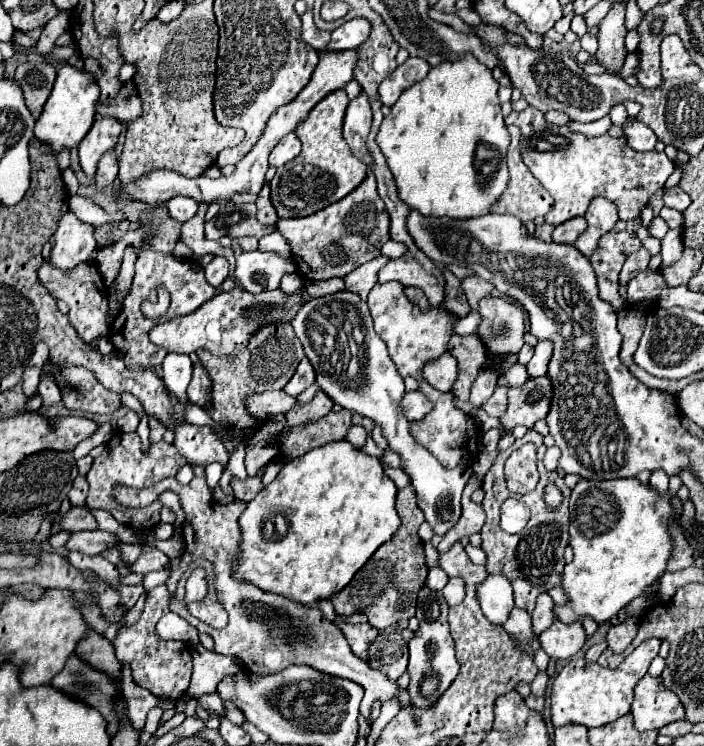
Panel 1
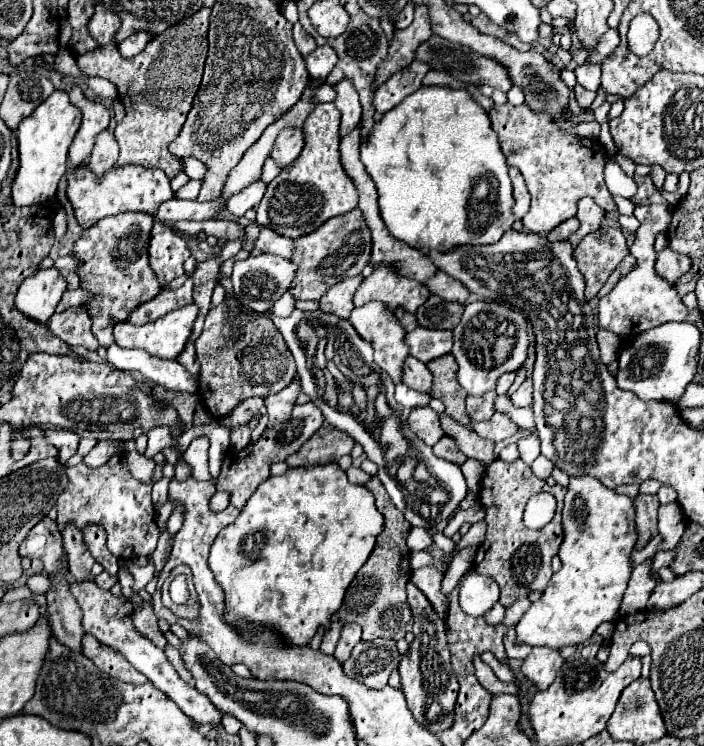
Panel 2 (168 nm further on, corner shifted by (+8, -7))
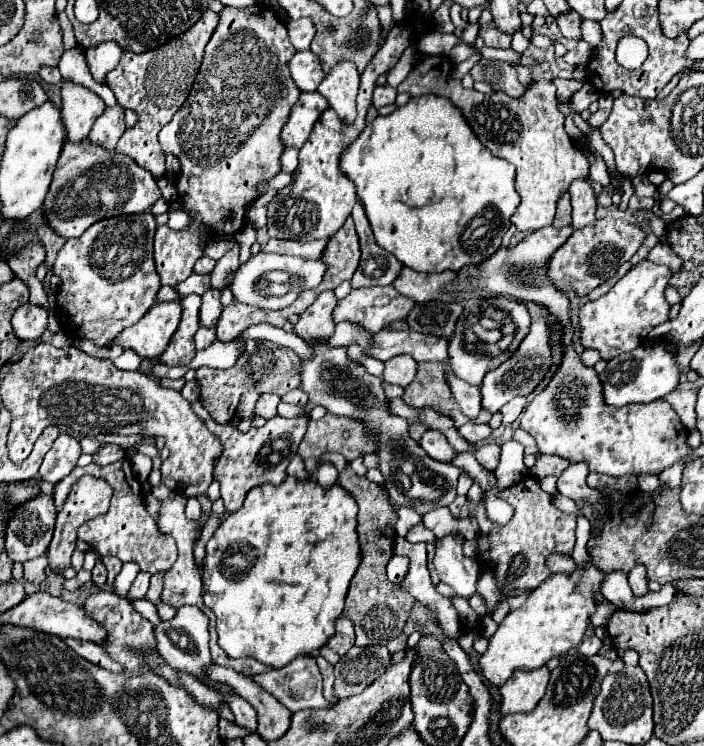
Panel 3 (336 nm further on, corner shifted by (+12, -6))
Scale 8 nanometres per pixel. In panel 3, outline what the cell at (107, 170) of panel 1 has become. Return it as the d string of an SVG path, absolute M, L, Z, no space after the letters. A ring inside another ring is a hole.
M118 105L118 107L112 107L112 109L106 109L94 123L92 131L90 131L90 143L102 147L104 151L114 151L118 139L122 137L122 133L126 131L126 125L124 125L124 109Z

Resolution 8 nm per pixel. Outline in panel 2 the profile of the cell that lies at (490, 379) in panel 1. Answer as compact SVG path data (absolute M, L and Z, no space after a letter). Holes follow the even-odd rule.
M468 302L460 324L454 332L452 356L456 358L458 370L456 380L468 396L482 396L494 390L496 378L504 372L518 370L528 354L528 324L520 310L510 310L496 302Z

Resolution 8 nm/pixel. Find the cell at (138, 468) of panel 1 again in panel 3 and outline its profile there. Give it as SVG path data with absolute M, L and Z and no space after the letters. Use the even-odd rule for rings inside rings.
M120 459L120 461L106 466L90 463L86 467L74 467L72 473L68 477L64 477L60 483L56 483L56 487L54 487L54 505L56 505L56 511L60 511L62 505L66 503L68 491L72 489L72 483L76 483L86 473L90 473L94 477L108 479L110 487L114 489L114 495L112 495L112 505L110 505L106 515L98 515L96 519L86 521L86 523L82 523L78 527L78 531L76 531L78 539L94 545L102 557L114 555L114 557L118 557L124 563L126 561L136 561L140 565L140 569L148 571L148 573L168 571L168 567L172 567L172 563L176 561L176 541L172 537L164 539L158 533L158 527L156 527L154 519L148 515L146 505L144 505L142 485L134 477L132 465L130 465L128 459Z

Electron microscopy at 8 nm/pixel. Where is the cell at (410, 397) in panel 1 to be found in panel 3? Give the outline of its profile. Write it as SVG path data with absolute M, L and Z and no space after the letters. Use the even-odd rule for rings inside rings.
M428 429L420 437L420 445L432 459L438 459L438 461L452 461L452 457L456 455L456 451L446 441L446 437L436 429Z

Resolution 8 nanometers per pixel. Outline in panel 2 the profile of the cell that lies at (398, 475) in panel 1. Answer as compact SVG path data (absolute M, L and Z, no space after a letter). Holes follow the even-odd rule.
M351 466L346 470L346 475L348 480L354 484L365 484L371 478L371 476L366 474L361 468L354 466Z

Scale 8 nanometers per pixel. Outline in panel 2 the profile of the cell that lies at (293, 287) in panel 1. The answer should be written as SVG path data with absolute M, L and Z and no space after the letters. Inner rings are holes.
M286 291L272 306L271 311L279 317L287 317L295 309L295 300L289 291Z

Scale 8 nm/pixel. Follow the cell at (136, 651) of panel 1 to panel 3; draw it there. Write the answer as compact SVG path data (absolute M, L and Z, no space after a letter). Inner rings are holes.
M64 639L64 643L66 643L68 647L72 647L80 657L88 659L88 661L94 663L94 665L100 665L100 667L112 671L112 673L120 673L120 671L124 671L124 667L118 665L114 659L110 659L108 653L106 653L98 643L92 643L92 641L80 641L80 639Z

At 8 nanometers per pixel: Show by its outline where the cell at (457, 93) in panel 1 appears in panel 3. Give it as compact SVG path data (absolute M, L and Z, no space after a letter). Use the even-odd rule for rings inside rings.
M420 95L420 97L410 97L410 101L402 107L398 107L396 111L392 111L386 117L376 117L372 121L372 125L352 143L352 147L340 157L340 167L342 171L348 175L348 179L356 185L356 193L358 199L362 201L372 233L376 237L376 243L380 247L384 247L386 251L390 251L396 259L400 259L400 263L404 263L410 269L416 271L424 271L424 273L432 273L432 271L444 271L444 269L452 269L458 271L460 267L468 265L468 263L480 263L480 259L486 259L488 255L492 255L492 251L496 251L502 243L504 233L510 227L510 217L516 211L520 197L514 189L514 167L504 161L494 157L488 147L484 147L480 143L480 139L476 135L472 135L472 129L468 125L468 121L464 119L462 111L450 101L444 99L440 95Z

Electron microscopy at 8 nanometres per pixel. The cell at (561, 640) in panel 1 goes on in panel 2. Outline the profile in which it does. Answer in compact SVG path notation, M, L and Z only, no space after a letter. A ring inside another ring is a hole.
M536 646L532 648L532 652L528 654L528 658L522 662L520 666L520 672L526 676L526 680L530 680L538 690L546 690L558 670L562 666L562 656L560 652L552 650L552 648L542 648L542 646Z

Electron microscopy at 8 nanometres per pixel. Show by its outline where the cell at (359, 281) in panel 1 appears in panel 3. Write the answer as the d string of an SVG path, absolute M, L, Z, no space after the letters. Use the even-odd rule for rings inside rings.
M324 291L318 295L318 299L300 315L300 321L294 325L294 333L302 339L330 339L334 331L334 307L338 299L334 291Z

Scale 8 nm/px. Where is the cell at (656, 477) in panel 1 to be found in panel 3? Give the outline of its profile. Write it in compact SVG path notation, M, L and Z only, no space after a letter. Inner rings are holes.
M640 475L638 485L640 485L640 491L654 493L658 489L658 477L656 475Z

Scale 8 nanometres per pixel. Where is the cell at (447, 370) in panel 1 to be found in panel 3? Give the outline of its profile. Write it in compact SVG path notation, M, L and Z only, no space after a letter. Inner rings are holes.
M408 355L392 357L392 359L388 359L384 365L386 365L386 369L384 369L382 379L384 379L386 383L400 385L400 387L408 387L408 383L412 383L414 377L416 377L416 367L418 367L418 363L416 363L412 357L408 357Z

